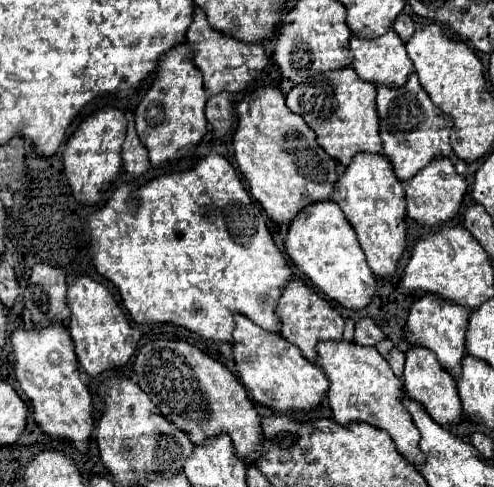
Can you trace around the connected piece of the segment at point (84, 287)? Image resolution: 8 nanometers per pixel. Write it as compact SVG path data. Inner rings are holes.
M79 277L67 291L67 303L71 309L67 329L75 343L75 353L83 371L89 377L99 377L107 371L125 367L141 339L141 333L133 331L131 323L127 321L125 313L121 311L109 289L93 281L91 277Z

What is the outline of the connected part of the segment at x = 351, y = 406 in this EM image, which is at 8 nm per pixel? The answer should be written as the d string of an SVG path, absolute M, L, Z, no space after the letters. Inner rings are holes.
M321 341L317 345L317 353L319 353L319 365L325 371L327 379L331 381L327 397L333 409L333 419L339 425L349 425L353 421L359 421L383 429L393 439L397 451L411 465L425 463L425 455L421 455L417 447L419 431L409 411L401 403L403 381L393 375L389 363L379 355L379 351L375 347L361 347L357 343L347 343L347 341Z

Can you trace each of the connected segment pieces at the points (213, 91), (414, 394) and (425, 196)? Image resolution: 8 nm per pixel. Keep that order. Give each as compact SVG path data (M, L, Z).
M197 7L193 13L193 23L187 31L187 43L193 49L193 63L203 75L203 87L209 91L207 95L219 95L221 91L227 93L241 93L245 91L251 83L257 81L261 71L267 65L267 55L261 45L251 45L251 43L241 43L233 37L221 35L219 31L211 29L207 23L205 13Z
M411 347L405 353L407 361L405 361L405 393L421 403L425 407L425 411L431 415L431 419L435 419L439 425L457 425L463 419L463 409L461 409L461 401L459 401L459 393L457 393L457 383L455 379L437 363L437 359L433 357L433 353L429 349L423 347Z
M437 159L421 169L411 181L403 183L407 193L407 215L423 227L435 227L455 219L463 209L463 197L467 191L465 179L455 171L451 159Z

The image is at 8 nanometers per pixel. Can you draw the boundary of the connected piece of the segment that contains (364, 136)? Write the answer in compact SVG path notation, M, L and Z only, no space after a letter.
M347 67L341 71L327 71L313 77L309 83L295 85L287 95L287 107L301 115L305 123L315 131L317 143L343 167L361 153L381 153L383 143L379 137L379 117L377 117L377 91L373 83L365 83L357 73Z

